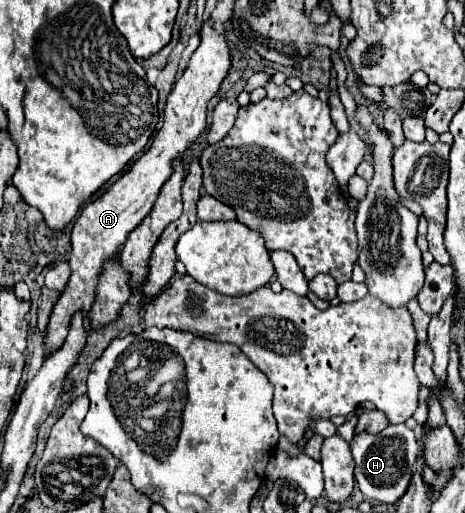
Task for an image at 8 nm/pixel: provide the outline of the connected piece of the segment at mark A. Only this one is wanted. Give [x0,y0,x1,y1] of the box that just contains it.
[45,22,231,354]

